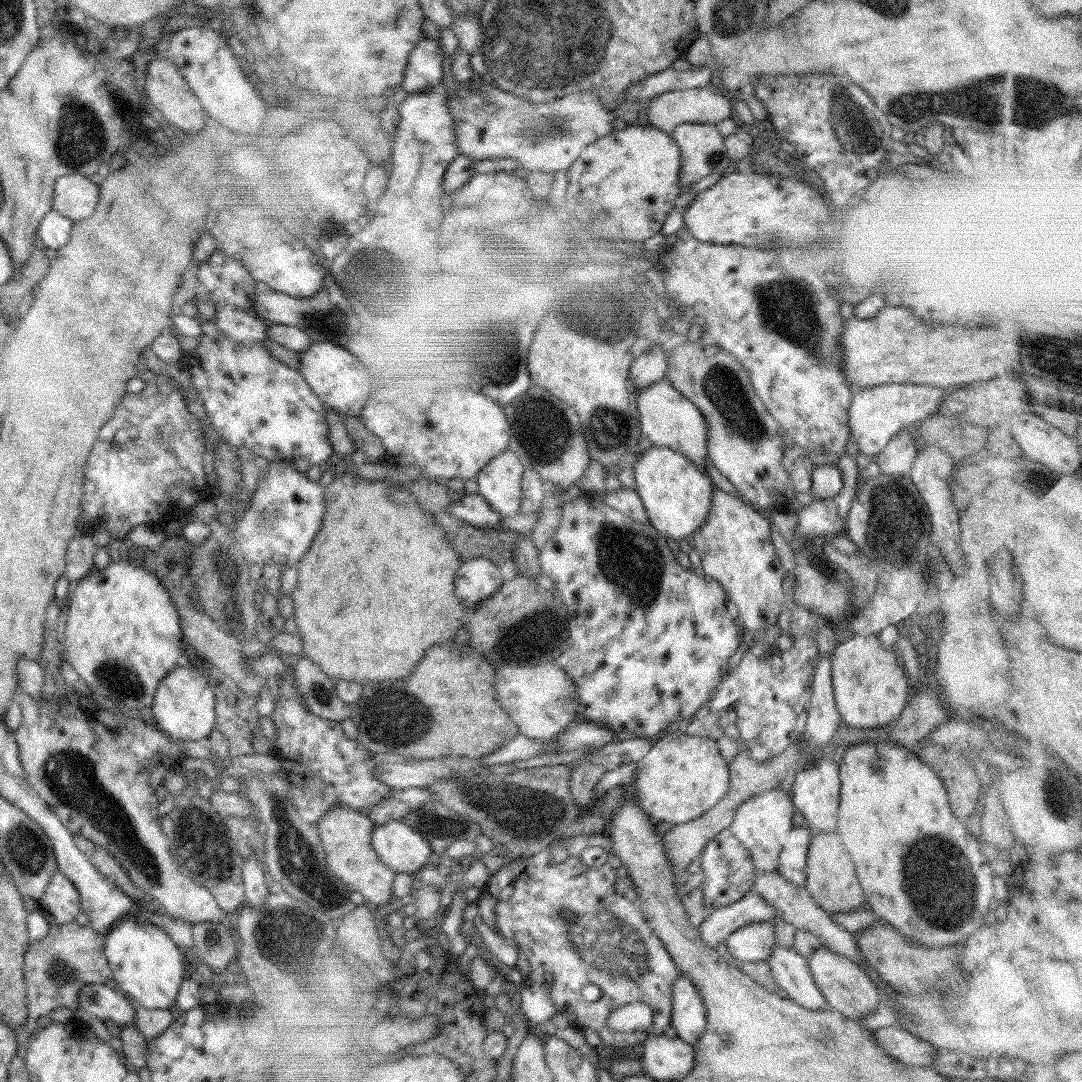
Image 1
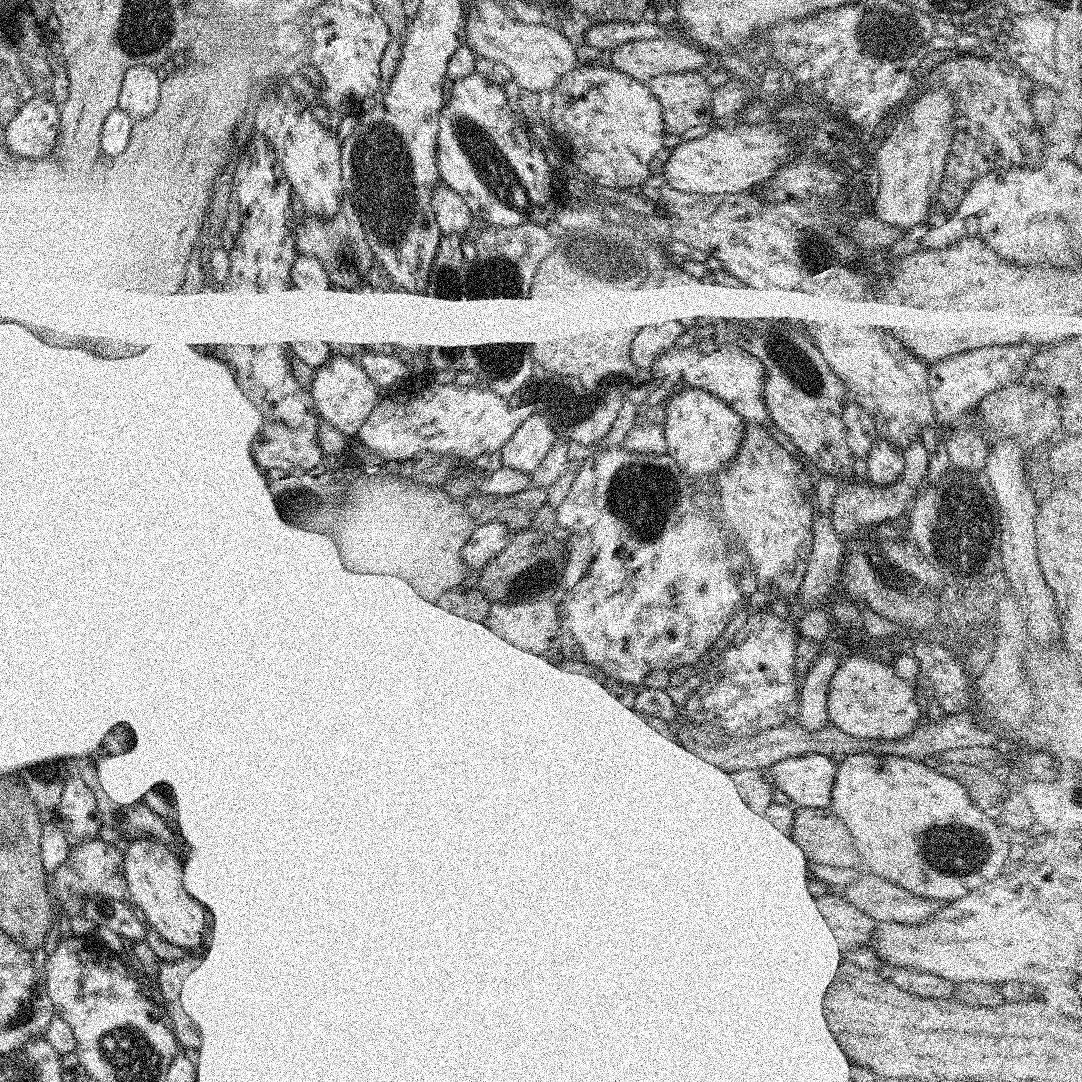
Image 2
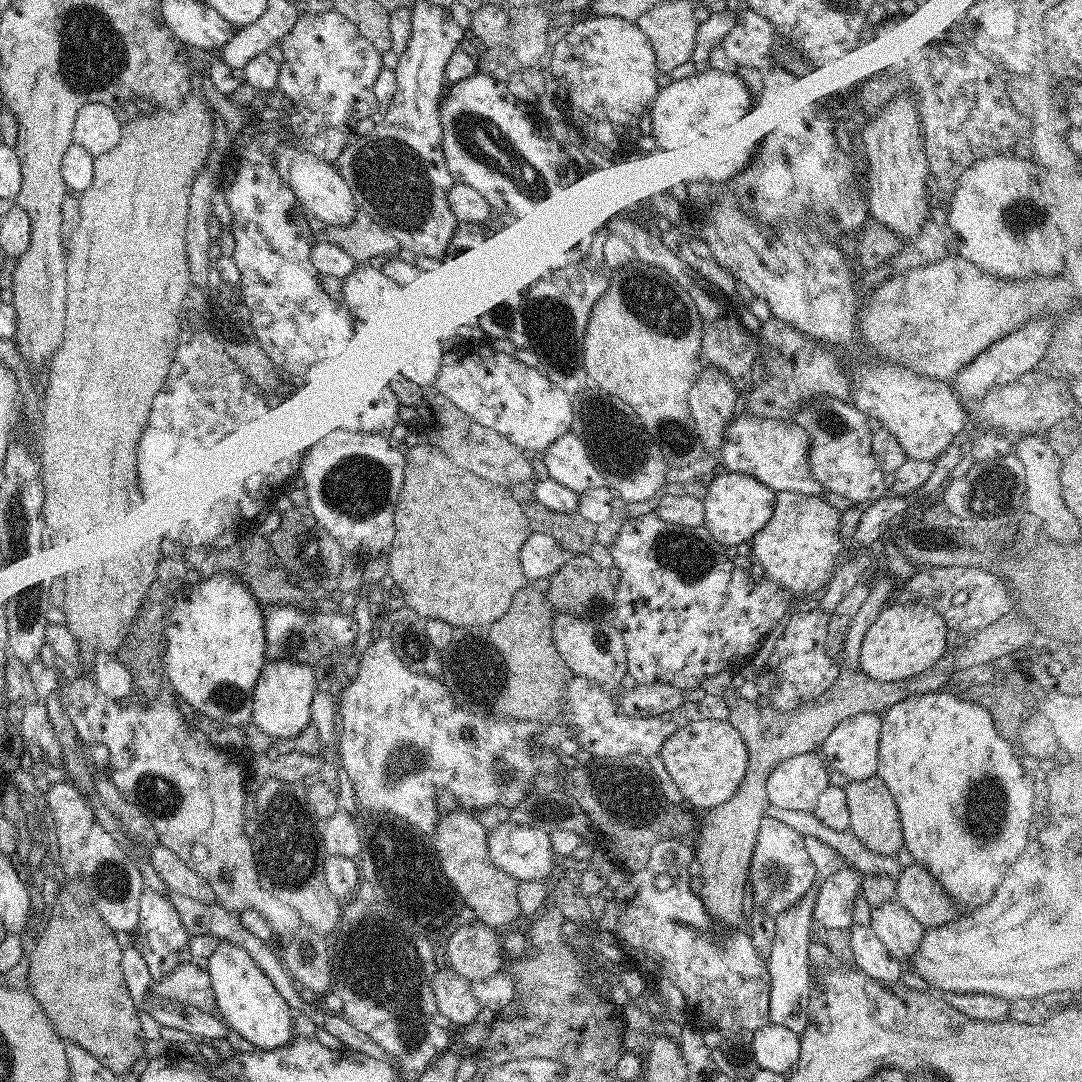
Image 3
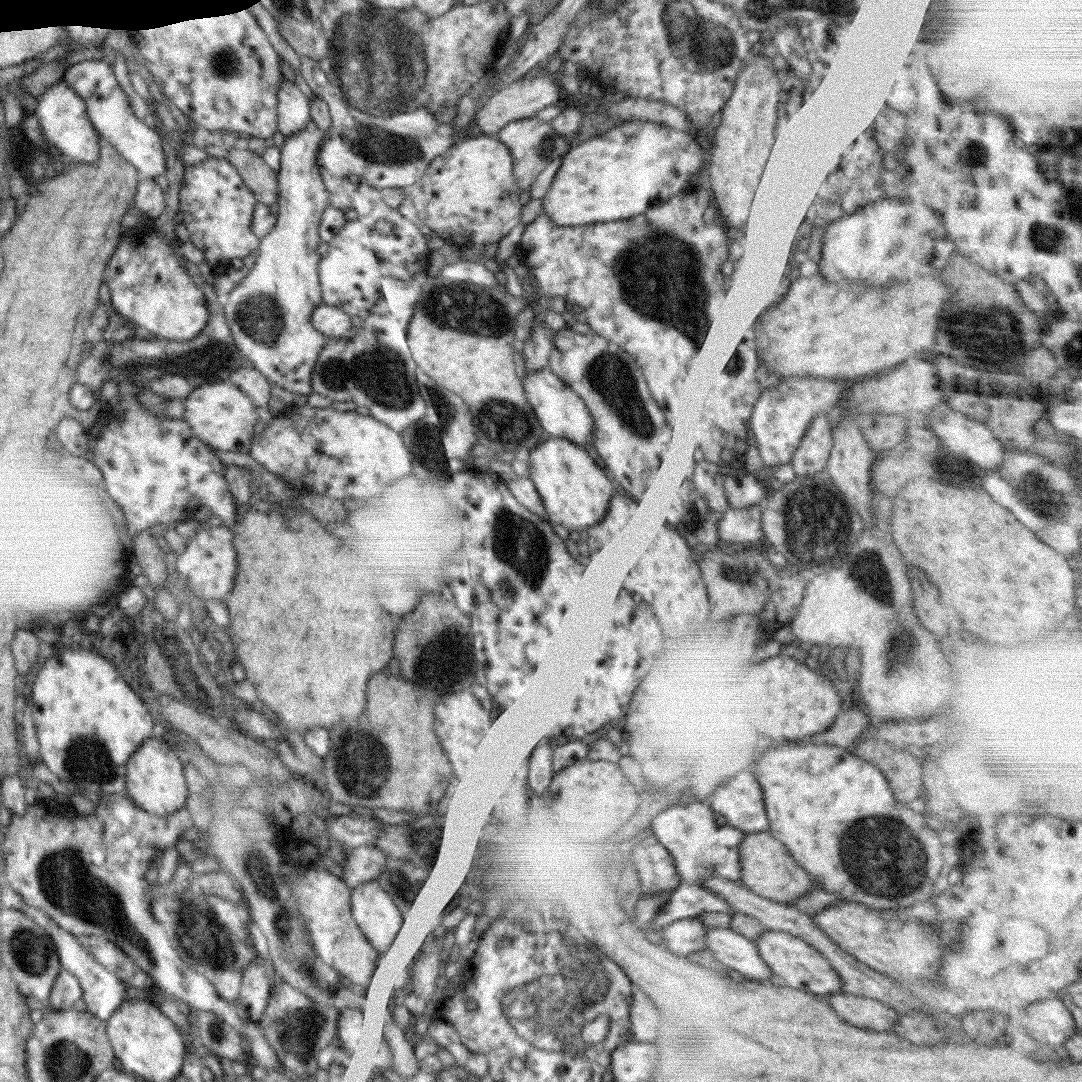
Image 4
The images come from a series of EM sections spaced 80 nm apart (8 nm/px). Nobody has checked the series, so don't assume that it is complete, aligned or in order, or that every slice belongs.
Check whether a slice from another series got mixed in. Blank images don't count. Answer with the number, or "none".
none

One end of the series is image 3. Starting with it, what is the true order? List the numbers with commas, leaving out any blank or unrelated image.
3, 2, 1, 4

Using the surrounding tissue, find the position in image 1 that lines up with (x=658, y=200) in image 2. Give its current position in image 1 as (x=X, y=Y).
(x=663, y=251)

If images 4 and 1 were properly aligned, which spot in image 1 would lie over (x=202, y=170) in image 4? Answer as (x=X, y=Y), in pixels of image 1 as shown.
(x=310, y=133)

